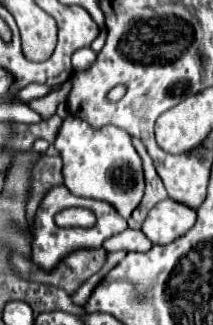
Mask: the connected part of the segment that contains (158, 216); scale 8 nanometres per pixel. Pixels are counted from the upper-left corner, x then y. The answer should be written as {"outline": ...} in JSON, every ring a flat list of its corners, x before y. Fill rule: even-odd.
{"outline":[[167,198,149,212,143,222,143,234,153,244,169,244,183,236,195,224,195,218,197,214,191,208]]}

